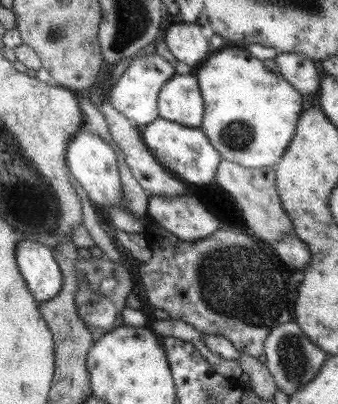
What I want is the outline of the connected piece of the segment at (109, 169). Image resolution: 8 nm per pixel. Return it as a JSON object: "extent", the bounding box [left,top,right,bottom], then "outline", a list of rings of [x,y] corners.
{"extent":[65,129,124,208],"outline":[[[82,129],[77,131],[67,145],[65,160],[69,172],[85,191],[92,205],[97,204],[105,208],[124,200],[117,174],[115,152],[96,134],[91,135]]]}

